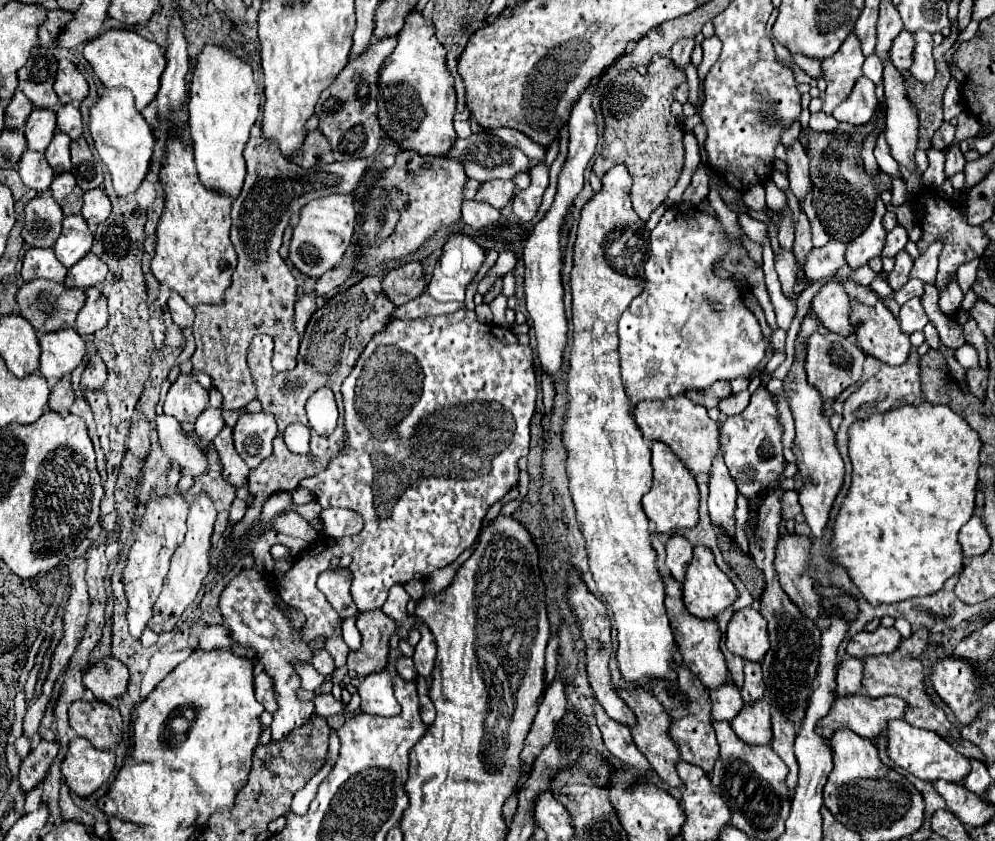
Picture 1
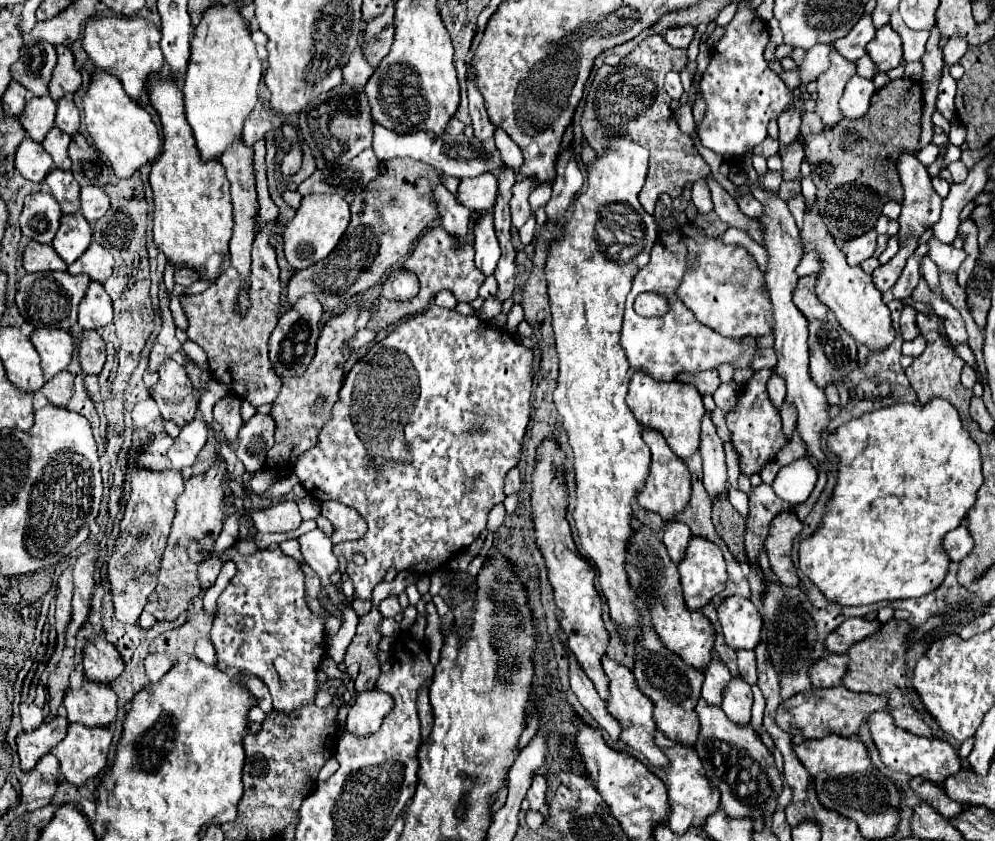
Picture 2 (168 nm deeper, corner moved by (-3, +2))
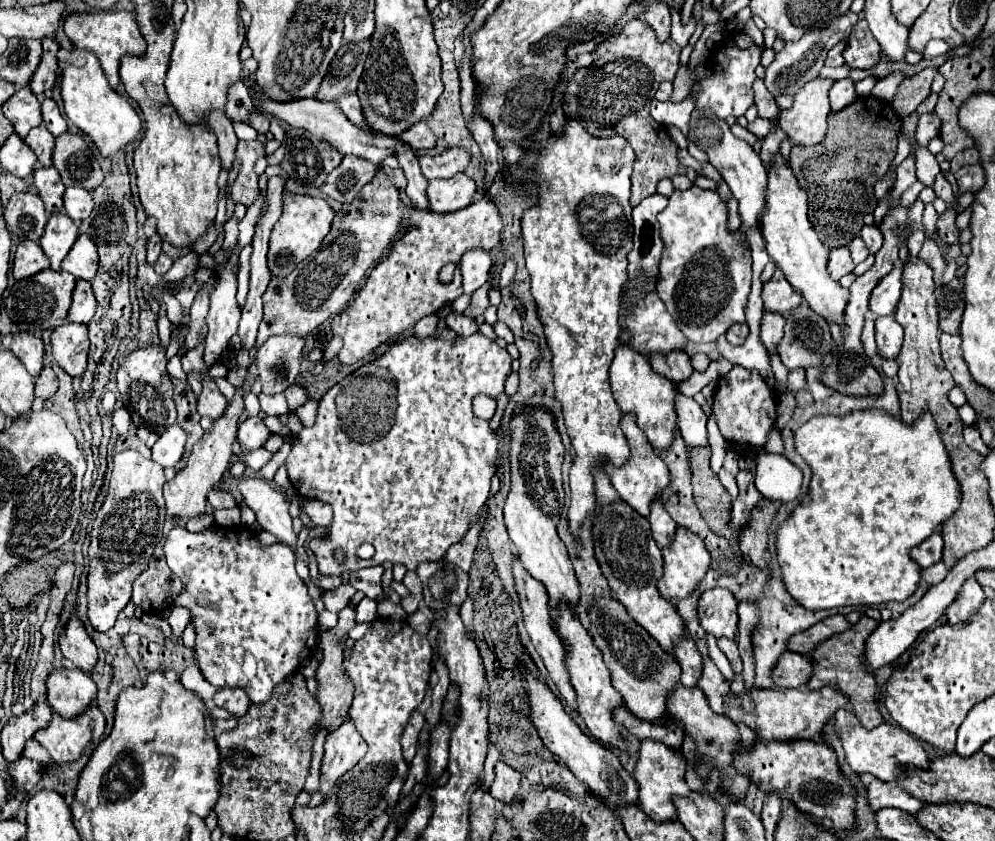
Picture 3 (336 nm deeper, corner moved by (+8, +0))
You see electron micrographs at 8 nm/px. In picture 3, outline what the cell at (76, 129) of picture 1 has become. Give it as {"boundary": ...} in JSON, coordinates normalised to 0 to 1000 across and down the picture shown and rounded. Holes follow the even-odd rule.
{"boundary":[[[44,118],[42,120],[42,139],[44,139],[44,149],[52,161],[60,161],[66,156],[66,141],[60,137],[58,125],[54,122],[54,118]]]}

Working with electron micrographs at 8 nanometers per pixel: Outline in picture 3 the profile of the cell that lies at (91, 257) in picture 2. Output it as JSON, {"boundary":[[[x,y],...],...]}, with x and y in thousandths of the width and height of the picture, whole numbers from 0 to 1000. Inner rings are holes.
{"boundary":[[[78,279],[76,289],[72,291],[70,301],[66,303],[66,308],[62,310],[62,320],[72,325],[78,332],[86,332],[92,334],[92,329],[98,322],[98,301],[96,301],[96,291],[84,282]]]}

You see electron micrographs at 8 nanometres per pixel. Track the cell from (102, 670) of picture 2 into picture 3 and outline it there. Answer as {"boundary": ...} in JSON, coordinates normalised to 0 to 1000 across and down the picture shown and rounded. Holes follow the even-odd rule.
{"boundary":[[[72,731],[66,748],[60,753],[58,757],[60,765],[60,774],[66,784],[70,784],[78,795],[90,800],[98,786],[98,776],[96,776],[96,767],[92,765],[92,760],[88,757],[82,738]]]}

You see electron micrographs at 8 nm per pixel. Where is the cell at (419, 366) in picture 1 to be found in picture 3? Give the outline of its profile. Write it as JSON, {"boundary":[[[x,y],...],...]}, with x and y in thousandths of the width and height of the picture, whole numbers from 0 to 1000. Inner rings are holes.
{"boundary":[[[446,391],[442,396],[442,401],[432,398],[430,403],[422,405],[416,398],[408,401],[402,408],[396,408],[382,427],[372,429],[368,434],[364,434],[360,441],[352,444],[348,451],[344,451],[340,458],[336,458],[322,477],[320,477],[320,491],[318,491],[318,503],[314,508],[306,508],[295,527],[293,527],[293,536],[287,546],[287,555],[289,555],[289,565],[293,577],[299,581],[299,586],[304,591],[310,593],[322,593],[326,598],[332,598],[336,603],[336,620],[332,627],[332,639],[330,643],[312,643],[312,653],[316,655],[318,665],[320,665],[320,674],[322,681],[326,684],[342,684],[346,677],[350,679],[360,679],[366,674],[376,674],[376,672],[384,672],[386,667],[394,667],[394,669],[404,669],[410,674],[410,679],[416,679],[418,672],[426,669],[426,667],[442,667],[446,665],[448,655],[452,648],[464,643],[464,639],[468,636],[472,622],[478,617],[480,608],[484,605],[484,600],[488,598],[490,589],[492,589],[492,570],[498,562],[501,555],[501,517],[492,510],[492,503],[478,496],[474,491],[474,474],[482,467],[492,470],[492,472],[501,472],[503,467],[507,467],[507,453],[513,446],[513,432],[515,424],[511,422],[509,415],[503,415],[496,405],[488,403],[484,396],[476,396],[472,401],[460,401],[454,391]],[[364,646],[372,646],[378,658],[374,665],[366,667],[358,662],[358,653]],[[338,653],[346,655],[346,669],[338,667]]]}

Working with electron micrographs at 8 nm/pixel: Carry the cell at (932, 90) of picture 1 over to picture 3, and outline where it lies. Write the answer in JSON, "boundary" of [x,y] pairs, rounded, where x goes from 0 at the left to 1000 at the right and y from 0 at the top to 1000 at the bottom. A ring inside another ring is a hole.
{"boundary":[[[862,115],[856,125],[850,130],[836,134],[832,141],[832,158],[830,168],[826,172],[818,175],[796,175],[794,182],[794,199],[802,213],[802,220],[812,229],[812,258],[822,277],[824,287],[832,296],[848,294],[858,282],[864,279],[868,270],[868,256],[876,253],[880,249],[880,234],[878,234],[878,218],[888,210],[892,203],[898,184],[901,184],[901,168],[905,161],[905,139],[890,120],[882,120],[878,115]]]}

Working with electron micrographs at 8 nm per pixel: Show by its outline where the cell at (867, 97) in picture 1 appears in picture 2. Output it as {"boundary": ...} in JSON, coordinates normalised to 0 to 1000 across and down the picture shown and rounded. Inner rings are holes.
{"boundary":[[[857,89],[851,96],[849,111],[843,120],[845,134],[851,141],[863,141],[871,134],[873,125],[875,125],[875,115],[879,113],[879,101],[875,94],[867,94],[863,89]]]}

